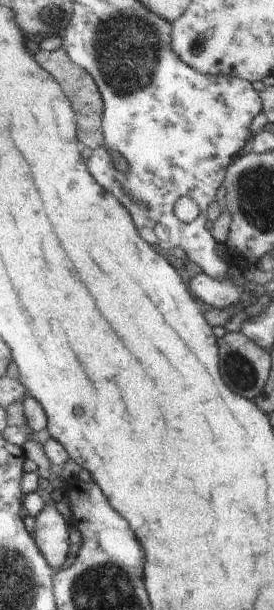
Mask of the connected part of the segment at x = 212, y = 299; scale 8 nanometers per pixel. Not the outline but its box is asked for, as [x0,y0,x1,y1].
[187,264,243,309]

